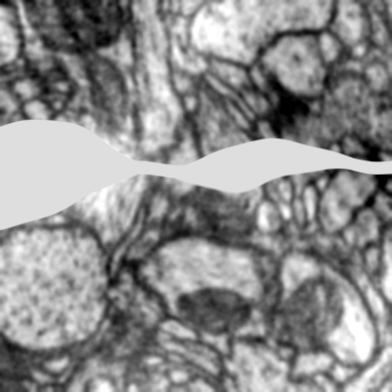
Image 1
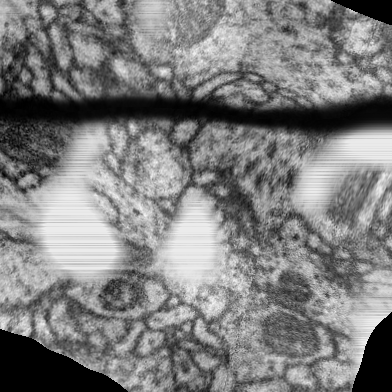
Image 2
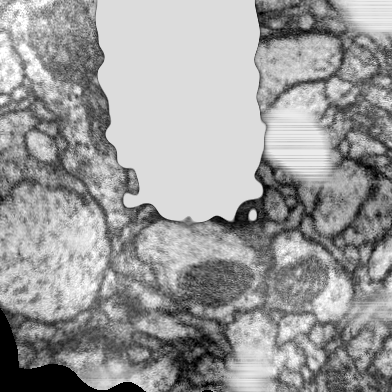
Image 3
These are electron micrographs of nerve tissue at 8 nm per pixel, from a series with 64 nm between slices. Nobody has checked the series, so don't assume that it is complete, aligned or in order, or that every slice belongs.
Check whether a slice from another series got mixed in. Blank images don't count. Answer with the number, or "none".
2

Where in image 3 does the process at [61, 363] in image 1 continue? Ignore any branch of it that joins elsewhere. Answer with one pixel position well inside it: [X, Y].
[30, 332]

